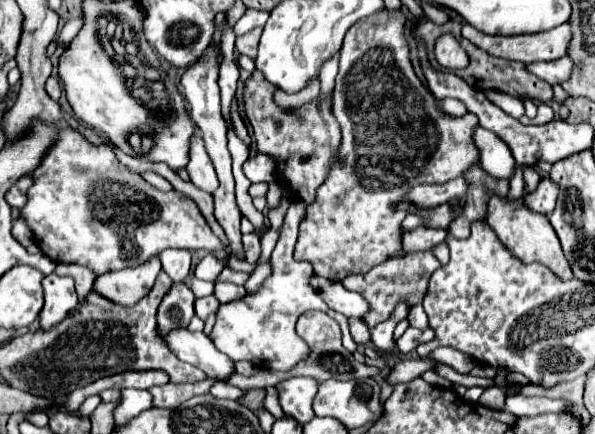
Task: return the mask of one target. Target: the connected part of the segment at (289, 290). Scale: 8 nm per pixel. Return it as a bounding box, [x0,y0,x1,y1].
[210,199,357,371]

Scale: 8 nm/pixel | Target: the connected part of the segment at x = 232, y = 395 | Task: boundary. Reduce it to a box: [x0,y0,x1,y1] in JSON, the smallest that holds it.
[210,383,244,399]

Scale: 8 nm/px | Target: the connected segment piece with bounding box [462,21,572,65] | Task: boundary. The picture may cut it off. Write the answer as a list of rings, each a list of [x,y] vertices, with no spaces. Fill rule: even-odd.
[[[562,23],[560,27],[554,27],[550,31],[542,31],[542,33],[532,33],[532,35],[512,35],[512,37],[502,37],[502,35],[486,35],[478,29],[474,29],[472,25],[464,25],[462,27],[462,37],[470,39],[476,47],[482,47],[486,53],[494,55],[494,57],[502,57],[502,59],[510,59],[510,61],[522,61],[522,63],[534,63],[534,61],[554,61],[560,59],[568,53],[570,41],[572,41],[572,31],[570,31],[570,23]]]

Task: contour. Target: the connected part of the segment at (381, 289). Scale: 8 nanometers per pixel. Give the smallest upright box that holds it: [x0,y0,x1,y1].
[342,251,440,327]

